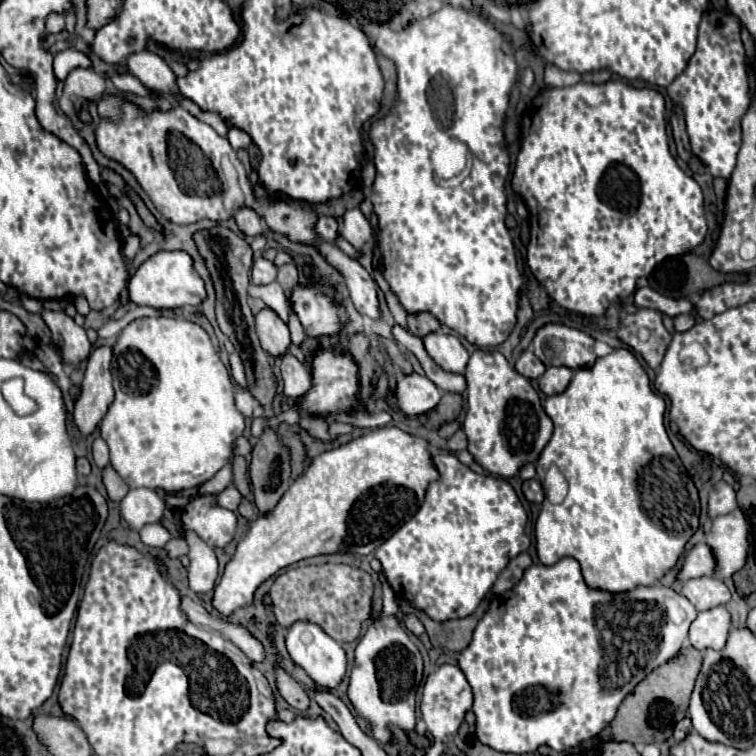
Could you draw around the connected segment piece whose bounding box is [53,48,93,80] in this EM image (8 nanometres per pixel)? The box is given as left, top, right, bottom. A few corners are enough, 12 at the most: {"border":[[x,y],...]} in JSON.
{"border":[[71,48],[55,54],[53,70],[63,80],[73,68],[91,68],[87,54]]}

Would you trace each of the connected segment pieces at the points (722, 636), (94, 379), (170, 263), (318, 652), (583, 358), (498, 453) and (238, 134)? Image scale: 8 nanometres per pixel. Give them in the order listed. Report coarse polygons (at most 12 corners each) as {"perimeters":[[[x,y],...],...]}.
{"perimeters":[[[725,606],[699,612],[689,630],[697,650],[721,650],[731,628]],[[97,346],[73,420],[89,436],[115,392],[111,346]],[[157,252],[129,280],[137,306],[201,306],[205,284],[183,252]],[[293,622],[285,646],[315,684],[335,688],[347,660],[313,622]],[[545,324],[533,352],[545,366],[595,362],[593,338],[565,324]],[[501,352],[467,370],[467,452],[501,478],[535,464],[553,422]],[[229,128],[227,140],[235,150],[249,148],[251,138],[243,130]]]}

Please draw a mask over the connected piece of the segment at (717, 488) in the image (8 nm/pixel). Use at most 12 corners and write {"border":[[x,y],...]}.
{"border":[[717,482],[709,494],[709,518],[735,510],[735,490]]}

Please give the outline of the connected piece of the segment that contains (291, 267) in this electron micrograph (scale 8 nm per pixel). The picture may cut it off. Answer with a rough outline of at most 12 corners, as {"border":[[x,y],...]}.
{"border":[[295,264],[279,268],[277,282],[289,296],[297,284]]}

